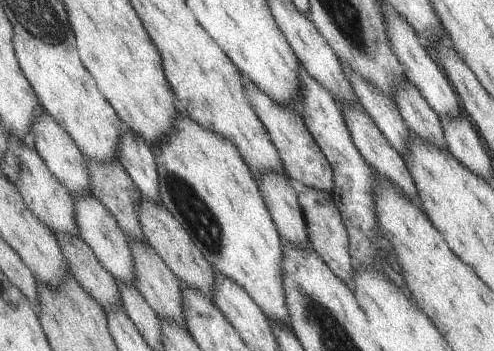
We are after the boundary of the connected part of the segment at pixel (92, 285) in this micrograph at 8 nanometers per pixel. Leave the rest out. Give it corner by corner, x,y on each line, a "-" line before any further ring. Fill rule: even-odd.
57,235
58,245
69,274
107,314
108,311
122,310
120,289
114,277
100,265
90,247
79,237

